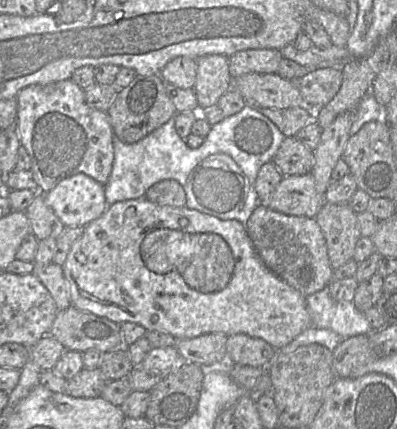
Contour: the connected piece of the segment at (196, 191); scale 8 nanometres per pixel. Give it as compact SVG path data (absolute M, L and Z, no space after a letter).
M248 104L239 113L225 117L212 125L203 144L197 149L189 148L185 139L177 134L174 117L136 143L125 144L114 136L112 171L108 182L104 185L107 206L116 202L143 198L151 186L171 179L183 187L186 195L185 207L222 220L238 220L245 226L248 218L260 203L255 191L258 171L263 164L272 161L284 138L285 136L275 124L261 114L256 107Z

